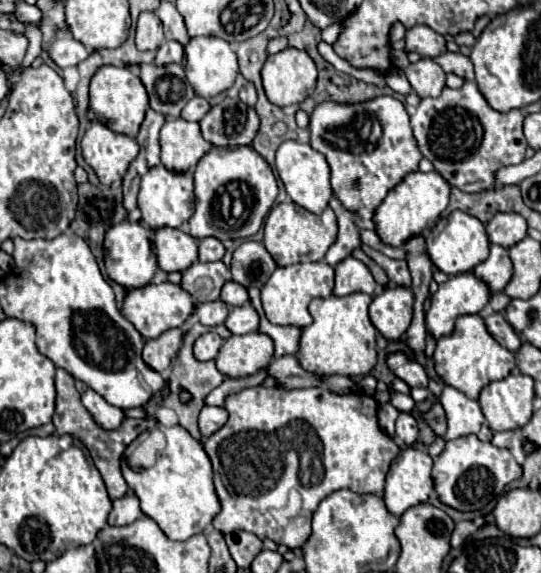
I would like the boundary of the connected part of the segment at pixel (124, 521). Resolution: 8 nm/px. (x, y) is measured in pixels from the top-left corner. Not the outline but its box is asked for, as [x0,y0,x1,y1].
[109,493,141,525]

